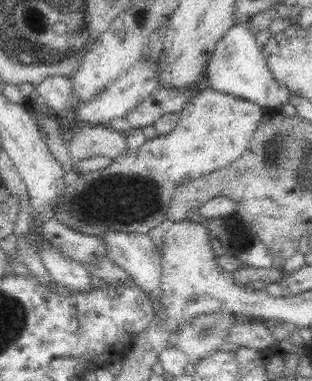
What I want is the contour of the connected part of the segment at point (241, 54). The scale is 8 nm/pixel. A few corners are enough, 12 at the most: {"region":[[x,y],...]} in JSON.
{"region":[[249,21],[217,43],[202,82],[281,109],[292,94],[273,78]]}

